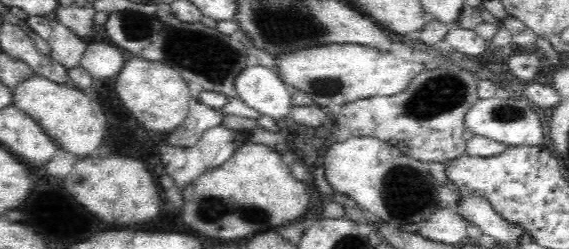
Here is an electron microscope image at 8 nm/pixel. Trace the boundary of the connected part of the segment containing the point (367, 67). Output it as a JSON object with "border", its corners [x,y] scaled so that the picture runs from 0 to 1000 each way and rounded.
{"border":[[[575,177],[561,193],[536,193],[522,209],[483,225],[490,237],[487,297],[508,361],[525,353],[554,418],[576,426],[585,442],[624,402],[649,398],[656,386],[691,386],[708,369],[722,321],[747,281],[743,249],[715,249],[694,233],[687,205],[634,185],[633,177]]]}

